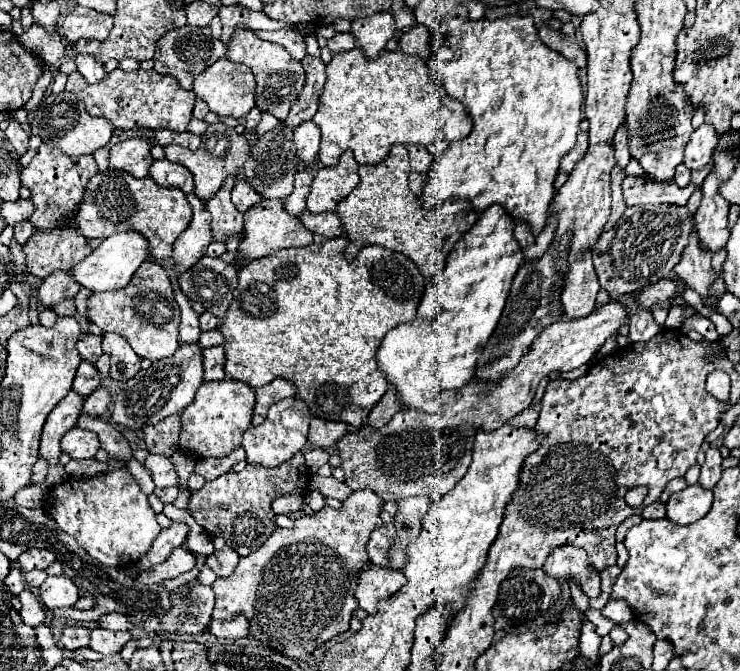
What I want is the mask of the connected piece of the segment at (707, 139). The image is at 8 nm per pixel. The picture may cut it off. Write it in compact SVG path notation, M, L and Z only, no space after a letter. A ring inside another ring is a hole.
M701 124L691 134L691 138L685 146L685 166L691 170L707 166L711 162L711 154L717 144L719 144L719 136L717 136L715 128L711 128L709 124Z

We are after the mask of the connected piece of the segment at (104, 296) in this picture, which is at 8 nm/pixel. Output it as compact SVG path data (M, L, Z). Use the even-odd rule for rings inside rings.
M143 262L125 288L91 294L87 298L87 316L103 332L115 332L123 336L141 358L161 360L173 356L179 348L177 328L181 322L181 310L175 302L167 272L155 262Z

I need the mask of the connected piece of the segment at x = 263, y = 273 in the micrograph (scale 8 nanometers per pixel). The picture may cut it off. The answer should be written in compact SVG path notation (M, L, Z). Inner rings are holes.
M339 236L339 238L323 240L321 244L311 244L311 246L305 246L305 248L285 248L285 250L273 252L273 254L261 258L261 260L253 260L249 264L241 266L239 268L239 284L233 290L233 302L231 302L229 310L227 310L225 326L223 326L221 332L225 336L225 342L223 342L223 348L225 348L225 372L227 372L229 378L245 382L251 388L261 388L263 384L271 382L277 376L287 378L289 382L295 384L299 398L307 402L307 406L313 412L313 416L323 418L323 420L333 420L333 422L345 422L345 424L351 424L351 426L359 428L359 426L363 426L365 418L371 414L371 408L389 390L389 382L383 378L383 374L381 374L381 370L377 368L377 362L375 362L377 348L379 348L381 340L385 338L385 334L391 328L395 328L399 324L405 324L405 322L411 322L415 318L417 306L419 306L419 302L423 298L423 292L425 292L425 278L421 276L417 266L407 256L403 256L399 252L393 252L393 250L387 250L387 248L379 248L379 246L363 246L357 252L355 260L349 262L343 256L347 244L349 242Z

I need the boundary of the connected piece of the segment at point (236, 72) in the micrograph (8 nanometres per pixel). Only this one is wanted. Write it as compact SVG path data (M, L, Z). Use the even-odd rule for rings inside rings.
M221 58L215 64L211 64L207 70L203 70L199 78L193 80L193 92L197 94L197 98L207 102L211 112L219 116L243 118L255 106L255 78L251 70L243 64L229 62L227 58Z

